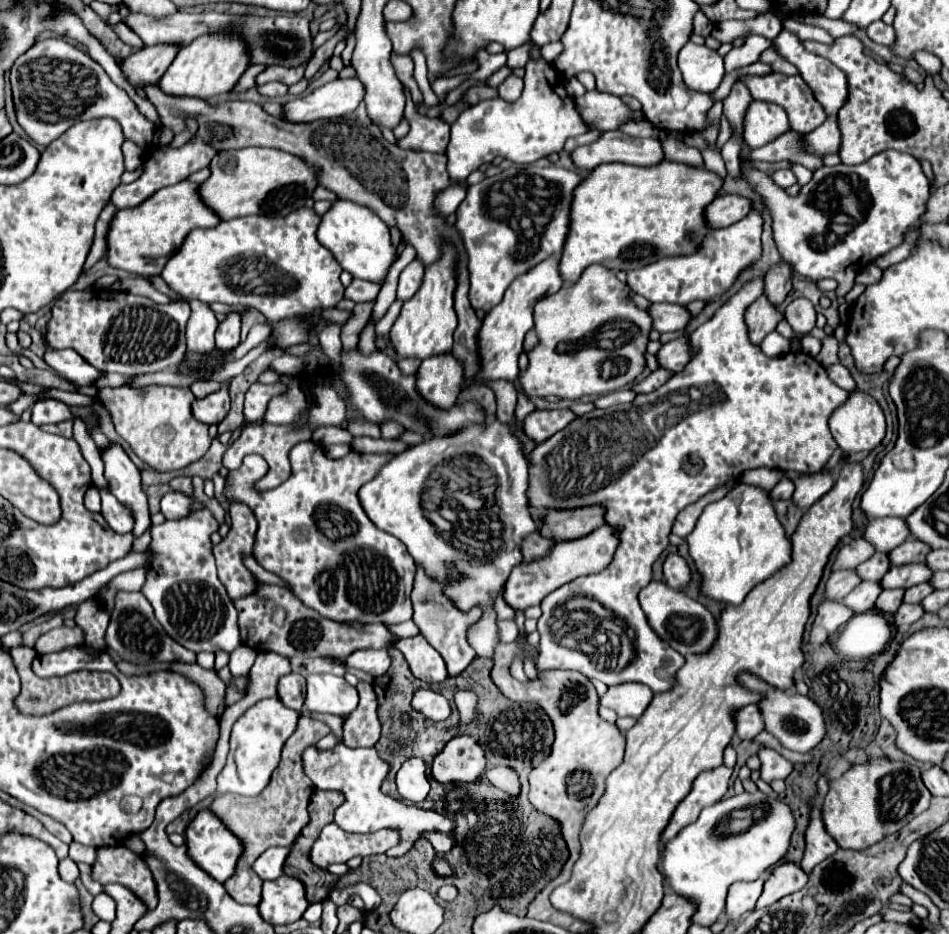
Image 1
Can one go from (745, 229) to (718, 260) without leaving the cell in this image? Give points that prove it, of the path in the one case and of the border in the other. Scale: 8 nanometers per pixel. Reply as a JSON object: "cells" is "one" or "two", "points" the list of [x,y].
{"cells":"one","points":[[736,240],[725,261]]}

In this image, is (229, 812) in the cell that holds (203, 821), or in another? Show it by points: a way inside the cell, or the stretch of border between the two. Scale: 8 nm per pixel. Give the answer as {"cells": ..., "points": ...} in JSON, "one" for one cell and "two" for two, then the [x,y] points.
{"cells":"two","points":[[206,808],[211,813],[214,813],[220,819],[220,822],[223,822],[227,831],[230,831],[236,838],[239,838]]}

